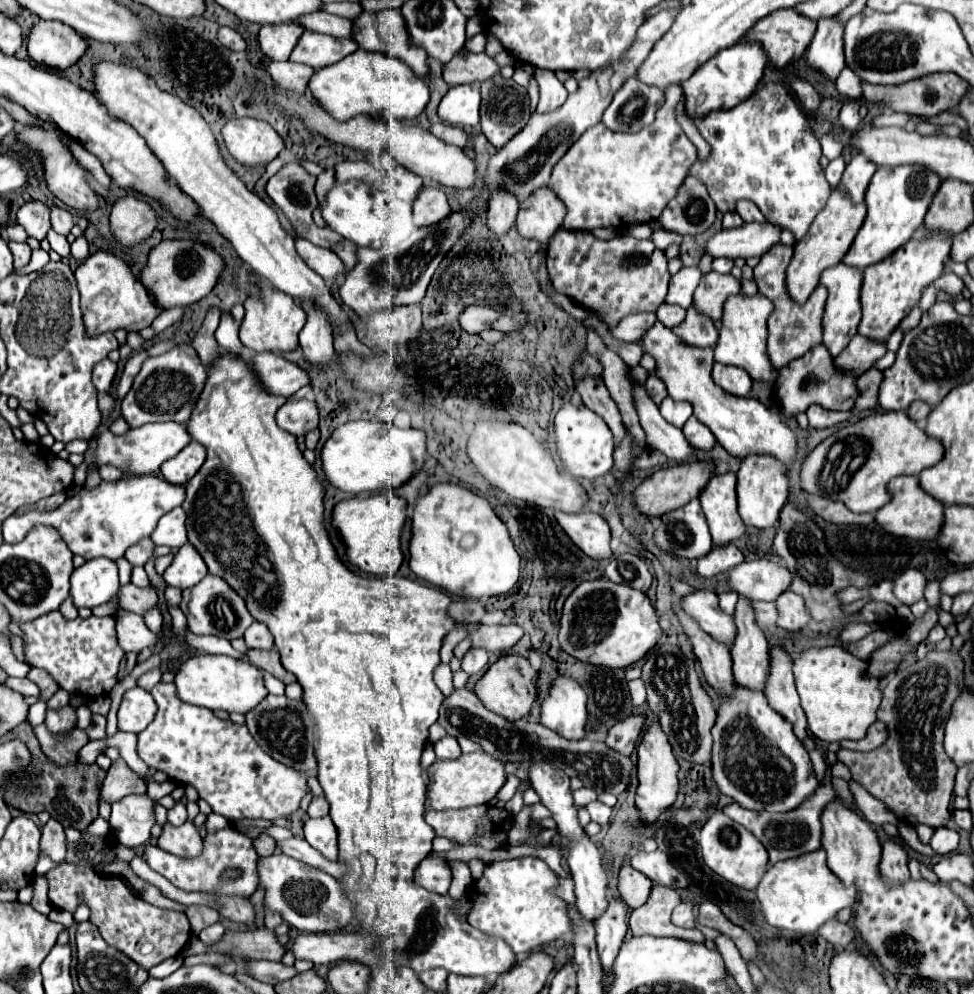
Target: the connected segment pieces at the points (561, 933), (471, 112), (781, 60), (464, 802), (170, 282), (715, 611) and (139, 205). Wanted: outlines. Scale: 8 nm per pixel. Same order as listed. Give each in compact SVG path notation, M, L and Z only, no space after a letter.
M535 857L489 863L483 877L467 889L467 895L473 901L473 913L469 913L467 921L487 935L501 937L511 945L515 955L529 953L555 939L571 937L573 923L567 915L567 903L551 891L557 883L557 873L545 861Z
M479 83L455 85L439 103L439 117L457 127L475 127L479 125L479 105L481 91Z
M779 9L769 17L759 21L745 39L759 41L769 55L769 61L777 67L785 67L787 63L801 59L813 33L817 31L817 23L809 17L801 17L797 9Z
M485 751L461 753L461 757L449 759L449 761L437 759L429 767L427 801L431 809L437 809L437 811L483 805L483 803L489 803L497 795L497 791L505 785L505 779L507 779L505 765L497 757L491 757Z
M169 239L169 241L161 241L157 247L151 249L149 261L141 273L141 281L159 307L163 309L177 305L187 307L211 293L223 269L225 269L223 257L211 247L189 239Z
M697 589L681 597L683 611L693 617L699 627L713 639L729 645L735 637L733 617L725 615L717 605L717 593L709 589Z
M135 195L117 199L117 203L111 209L111 233L123 245L133 247L141 243L153 233L155 227L157 215L153 207Z

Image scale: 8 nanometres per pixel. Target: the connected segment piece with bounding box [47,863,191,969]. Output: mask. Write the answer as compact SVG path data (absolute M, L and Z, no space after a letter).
M63 863L51 869L47 873L47 879L49 879L49 901L57 909L73 913L77 907L77 891L83 891L83 897L91 907L91 923L97 925L101 937L109 945L117 947L127 957L131 957L143 969L151 969L153 965L159 965L161 961L175 957L191 937L189 919L185 917L185 913L157 909L155 905L141 901L119 877L101 875L91 867L75 867Z

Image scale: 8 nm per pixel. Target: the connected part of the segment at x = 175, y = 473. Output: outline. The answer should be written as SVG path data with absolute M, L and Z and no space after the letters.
M191 441L173 459L167 459L161 465L161 473L169 483L185 485L203 463L205 463L205 447L199 445L197 441Z

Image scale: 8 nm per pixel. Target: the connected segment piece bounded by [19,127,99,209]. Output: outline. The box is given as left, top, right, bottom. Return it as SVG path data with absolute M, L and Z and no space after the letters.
M25 127L19 133L19 139L29 143L31 147L39 149L39 153L43 155L43 159L45 159L45 179L47 179L47 185L49 185L49 189L51 189L51 193L55 197L59 197L63 203L67 203L71 207L77 207L77 209L97 209L97 205L99 205L97 203L97 195L87 185L85 171L75 163L75 159L71 157L69 149L61 143L61 139L53 131Z

